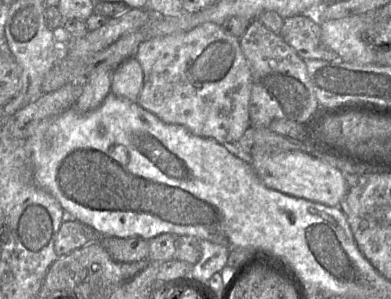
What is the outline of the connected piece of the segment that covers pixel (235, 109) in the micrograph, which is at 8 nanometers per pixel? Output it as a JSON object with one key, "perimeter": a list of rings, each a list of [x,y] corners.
{"perimeter":[[[206,22],[188,32],[146,39],[134,57],[143,71],[143,87],[137,99],[140,107],[166,123],[183,126],[196,136],[211,138],[225,146],[248,139],[252,75],[238,38],[224,32],[219,25]]]}

